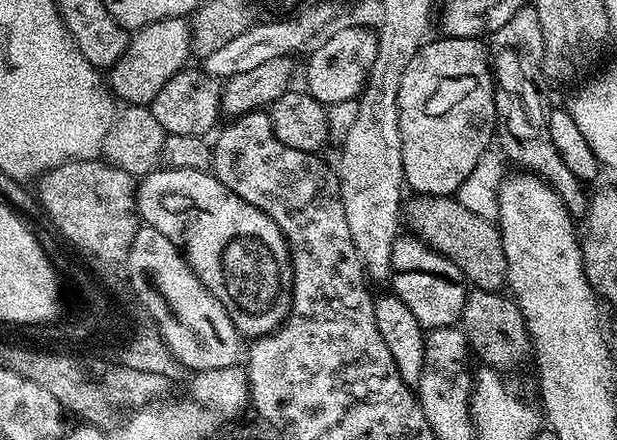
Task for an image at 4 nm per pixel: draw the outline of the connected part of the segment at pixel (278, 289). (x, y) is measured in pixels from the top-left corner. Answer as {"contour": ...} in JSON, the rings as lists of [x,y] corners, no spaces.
{"contour":[[[159,167],[136,184],[138,215],[147,228],[160,230],[178,247],[188,266],[204,282],[204,286],[228,310],[228,318],[236,326],[239,337],[257,338],[275,332],[290,312],[290,299],[294,297],[294,275],[290,265],[290,248],[282,231],[268,214],[256,210],[244,198],[232,194],[224,182],[214,177],[213,171],[184,170]]]}

